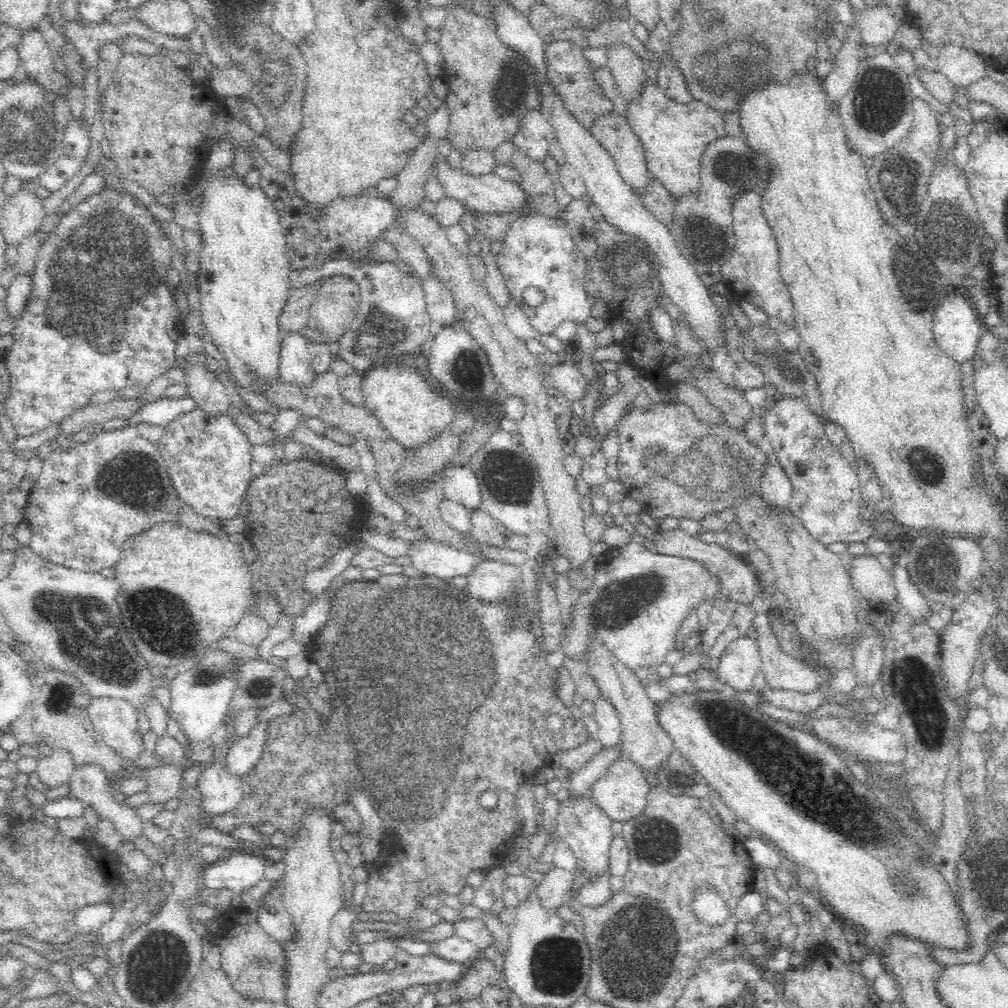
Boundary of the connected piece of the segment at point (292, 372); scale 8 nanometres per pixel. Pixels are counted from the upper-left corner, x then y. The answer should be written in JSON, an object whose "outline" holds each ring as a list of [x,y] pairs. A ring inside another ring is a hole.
{"outline":[[[300,332],[281,334],[277,358],[280,379],[298,385],[310,384],[315,380],[309,344]]]}

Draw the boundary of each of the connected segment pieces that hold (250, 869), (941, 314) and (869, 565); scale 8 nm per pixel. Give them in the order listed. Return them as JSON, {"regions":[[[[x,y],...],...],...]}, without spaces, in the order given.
{"regions":[[[[225,851],[204,872],[204,885],[213,891],[221,889],[246,890],[265,877],[268,860],[258,853]]],[[[963,294],[946,296],[946,300],[942,300],[936,306],[932,320],[931,335],[940,352],[958,364],[970,363],[976,353],[977,339],[983,330],[984,323],[967,297]]],[[[872,554],[844,556],[851,583],[858,595],[871,602],[890,602],[897,590],[893,585],[893,577],[886,570],[883,558]]]]}

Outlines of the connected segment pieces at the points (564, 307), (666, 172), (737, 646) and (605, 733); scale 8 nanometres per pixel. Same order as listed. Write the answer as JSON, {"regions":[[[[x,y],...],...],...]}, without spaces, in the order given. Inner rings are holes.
{"regions":[[[[532,214],[529,218],[514,221],[502,241],[496,262],[500,275],[504,277],[504,282],[510,291],[514,306],[520,307],[525,312],[530,325],[542,335],[553,334],[563,321],[574,321],[579,326],[584,325],[586,319],[591,317],[592,303],[584,291],[586,256],[575,245],[565,220]],[[527,286],[536,286],[545,293],[545,299],[537,307],[529,307],[522,299],[522,293]]],[[[644,76],[640,90],[634,98],[626,98],[626,120],[631,129],[638,135],[641,143],[642,156],[647,170],[670,191],[677,193],[690,190],[700,182],[699,167],[703,160],[704,151],[719,137],[724,136],[723,114],[702,101],[694,100],[691,103],[679,104],[666,96],[665,90],[656,83],[656,80]]],[[[736,634],[720,659],[720,680],[728,684],[726,691],[752,692],[752,680],[761,672],[759,642],[746,634]]],[[[601,692],[592,700],[593,718],[597,722],[596,736],[603,746],[612,746],[621,738],[621,722],[616,707]]]]}

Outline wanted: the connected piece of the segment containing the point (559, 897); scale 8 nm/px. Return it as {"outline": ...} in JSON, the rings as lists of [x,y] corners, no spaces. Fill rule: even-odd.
{"outline":[[[554,864],[544,874],[542,882],[538,885],[538,891],[540,891],[540,896],[544,904],[551,906],[551,908],[559,908],[564,904],[564,897],[568,895],[568,892],[574,886],[573,872]]]}

